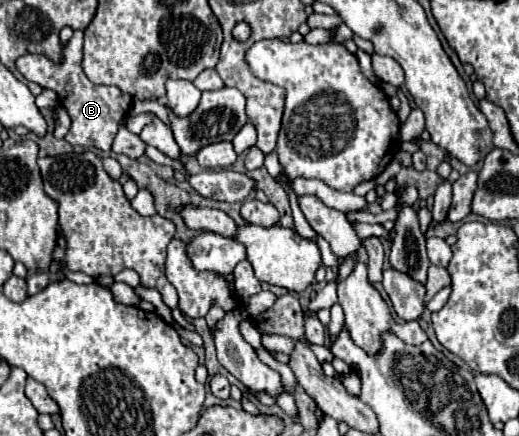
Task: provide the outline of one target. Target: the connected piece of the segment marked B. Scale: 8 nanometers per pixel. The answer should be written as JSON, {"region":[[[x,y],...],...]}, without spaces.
{"region":[[[75,31],[73,37],[63,45],[63,59],[51,61],[47,55],[35,55],[27,53],[17,59],[17,71],[27,79],[43,89],[51,89],[59,95],[61,105],[67,109],[71,117],[71,127],[65,139],[71,145],[85,145],[85,147],[97,147],[103,151],[109,151],[115,139],[115,133],[123,121],[123,117],[129,113],[133,97],[129,93],[123,93],[119,87],[105,87],[91,83],[83,69],[81,69],[81,53],[83,49],[83,31]]]}

